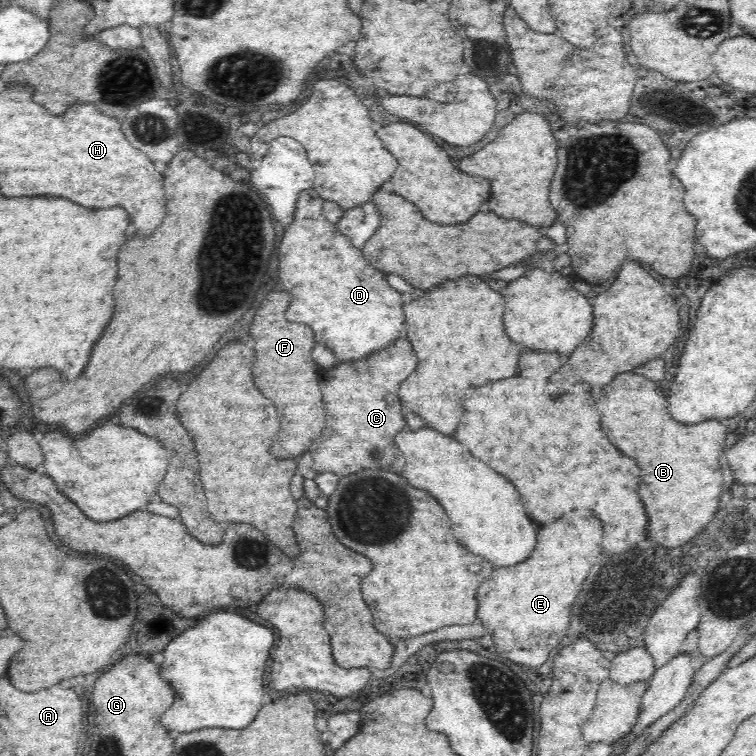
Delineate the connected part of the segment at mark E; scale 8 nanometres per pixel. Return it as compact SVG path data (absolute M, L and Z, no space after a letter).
M572 510L538 532L536 550L532 552L532 556L528 560L524 560L522 564L505 566L492 572L490 580L480 584L478 618L496 636L494 642L498 646L496 648L498 654L506 656L508 660L512 660L516 664L530 666L530 668L538 668L548 660L550 652L562 642L564 634L568 632L572 602L576 600L576 596L590 572L590 566L594 566L594 560L600 554L600 542L602 542L600 518L596 518L588 510Z

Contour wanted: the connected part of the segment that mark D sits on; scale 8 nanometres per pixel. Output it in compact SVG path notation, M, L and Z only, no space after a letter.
M314 187L303 190L298 197L294 222L288 225L284 233L278 258L280 258L280 286L284 292L292 296L290 308L287 308L285 317L290 322L308 324L314 334L316 342L332 349L339 362L363 359L372 353L385 349L397 338L404 336L404 312L402 312L402 298L400 294L388 286L386 274L376 270L364 258L363 252L344 236L337 225L328 221L322 215L324 199Z

